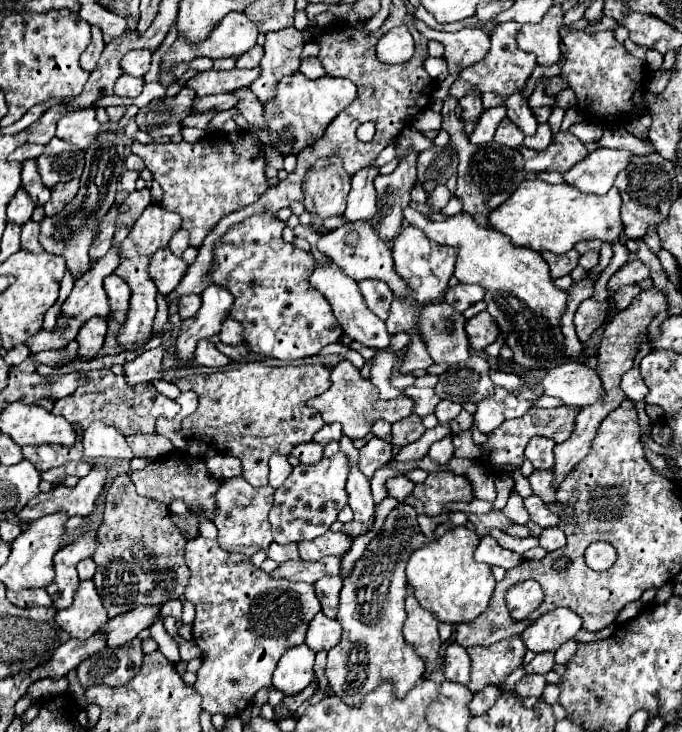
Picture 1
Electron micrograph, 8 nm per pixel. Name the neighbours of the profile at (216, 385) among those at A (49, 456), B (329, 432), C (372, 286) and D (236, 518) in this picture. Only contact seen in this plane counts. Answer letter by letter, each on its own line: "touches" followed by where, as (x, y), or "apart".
A: apart
B: touches (317, 431)
C: apart
D: touches (250, 483)

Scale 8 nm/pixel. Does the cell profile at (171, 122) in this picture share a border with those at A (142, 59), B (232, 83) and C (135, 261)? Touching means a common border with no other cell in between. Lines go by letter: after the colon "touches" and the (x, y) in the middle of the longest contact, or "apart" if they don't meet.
A: apart
B: touches (192, 90)
C: apart

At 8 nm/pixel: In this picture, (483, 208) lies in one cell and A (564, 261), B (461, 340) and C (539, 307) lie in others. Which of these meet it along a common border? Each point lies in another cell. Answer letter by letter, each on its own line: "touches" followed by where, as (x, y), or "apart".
A: apart
B: apart
C: touches (475, 220)

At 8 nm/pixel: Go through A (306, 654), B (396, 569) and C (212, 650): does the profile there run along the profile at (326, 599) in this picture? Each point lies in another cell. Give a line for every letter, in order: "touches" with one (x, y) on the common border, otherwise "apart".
A: apart
B: touches (338, 599)
C: touches (317, 597)

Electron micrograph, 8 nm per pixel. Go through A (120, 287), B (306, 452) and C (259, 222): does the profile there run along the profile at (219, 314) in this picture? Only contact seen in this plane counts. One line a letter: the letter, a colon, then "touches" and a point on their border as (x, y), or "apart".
A: apart
B: apart
C: touches (230, 292)

